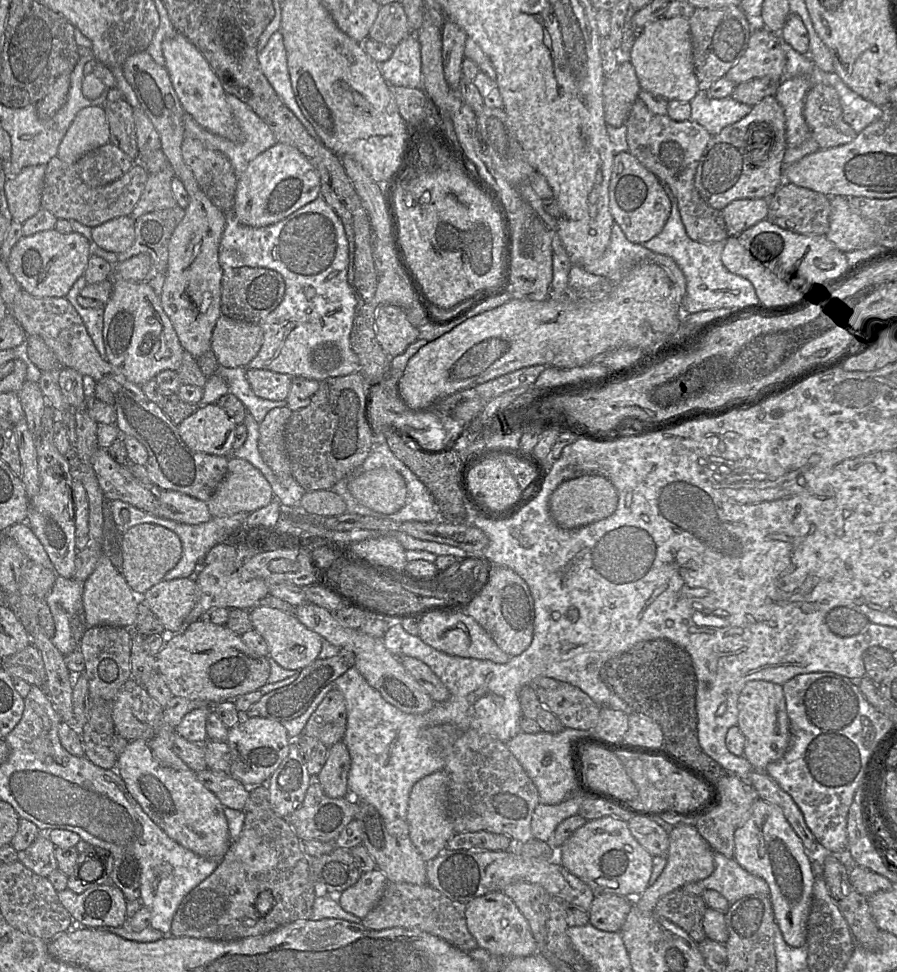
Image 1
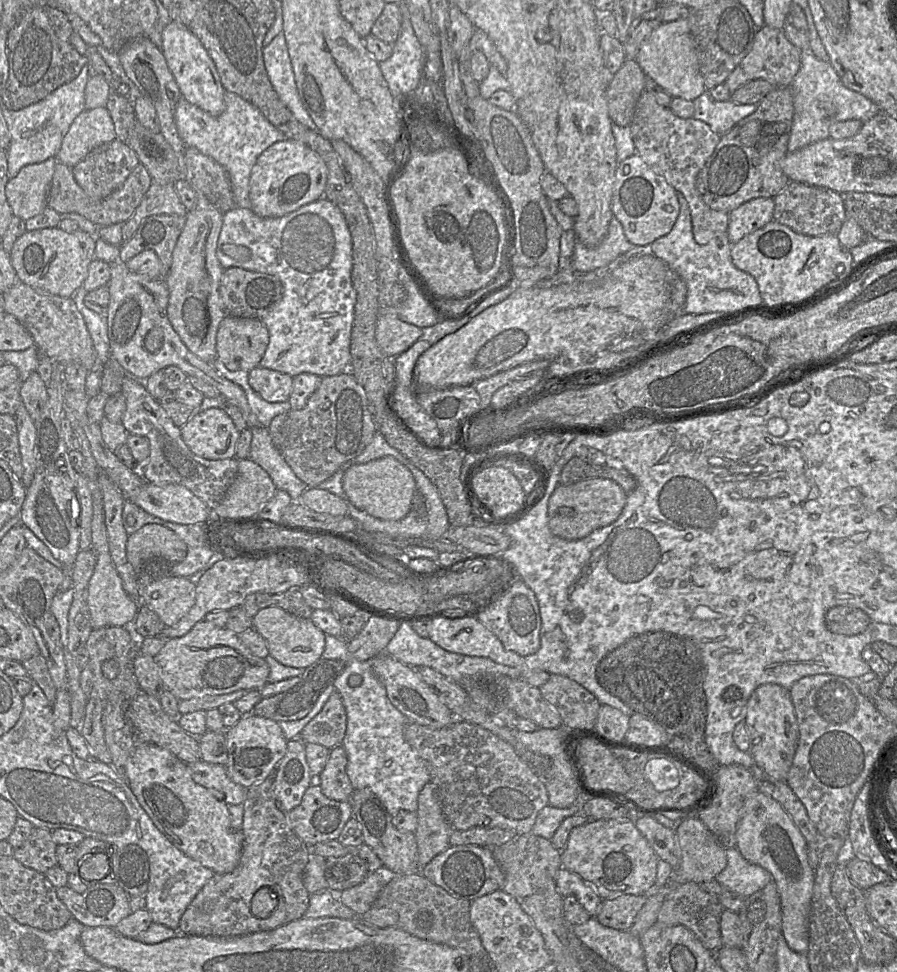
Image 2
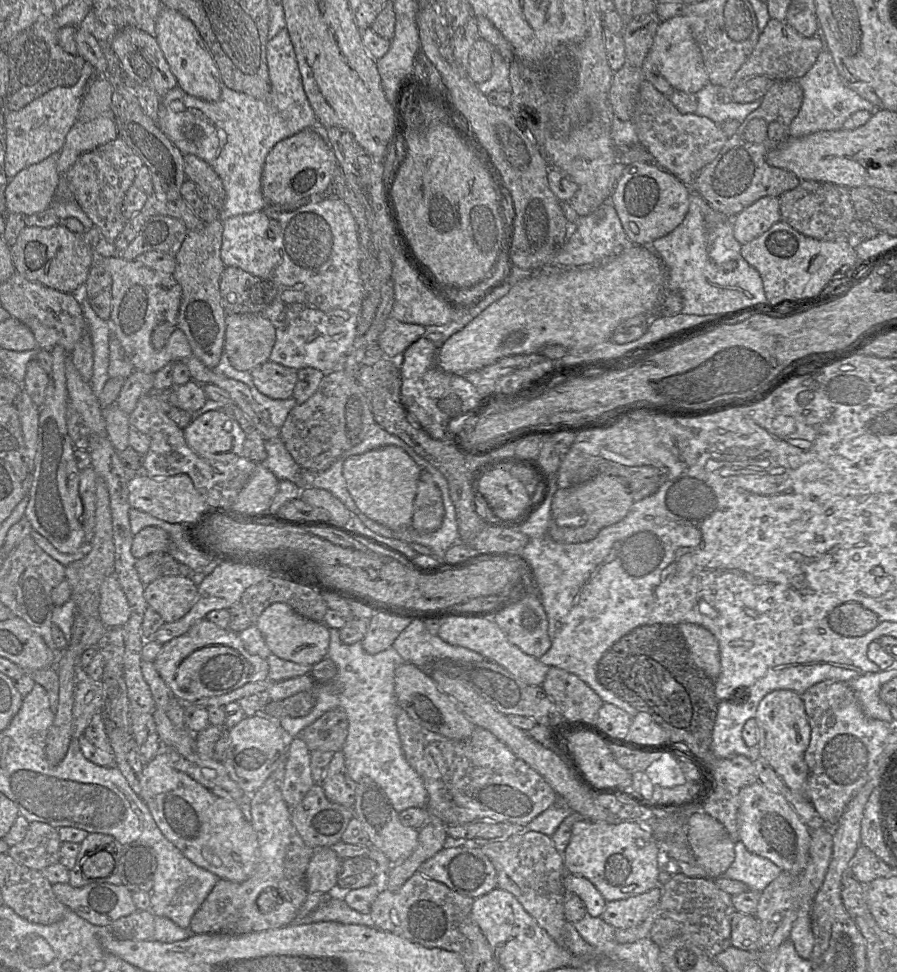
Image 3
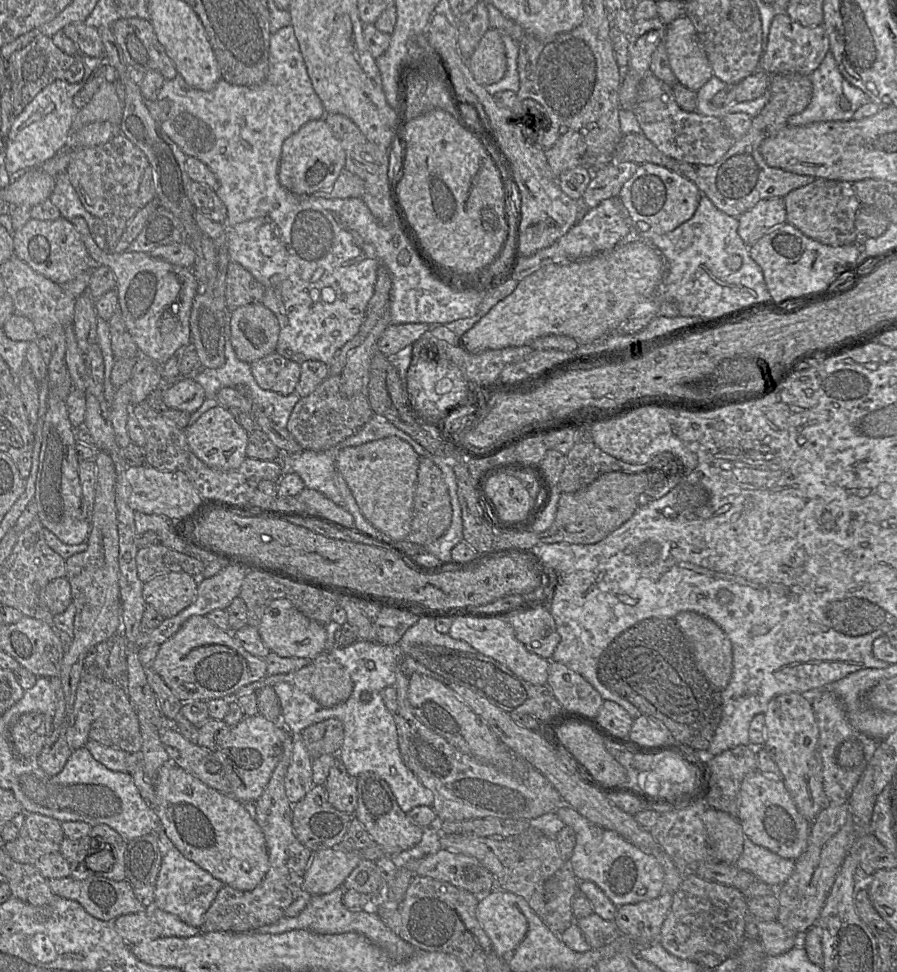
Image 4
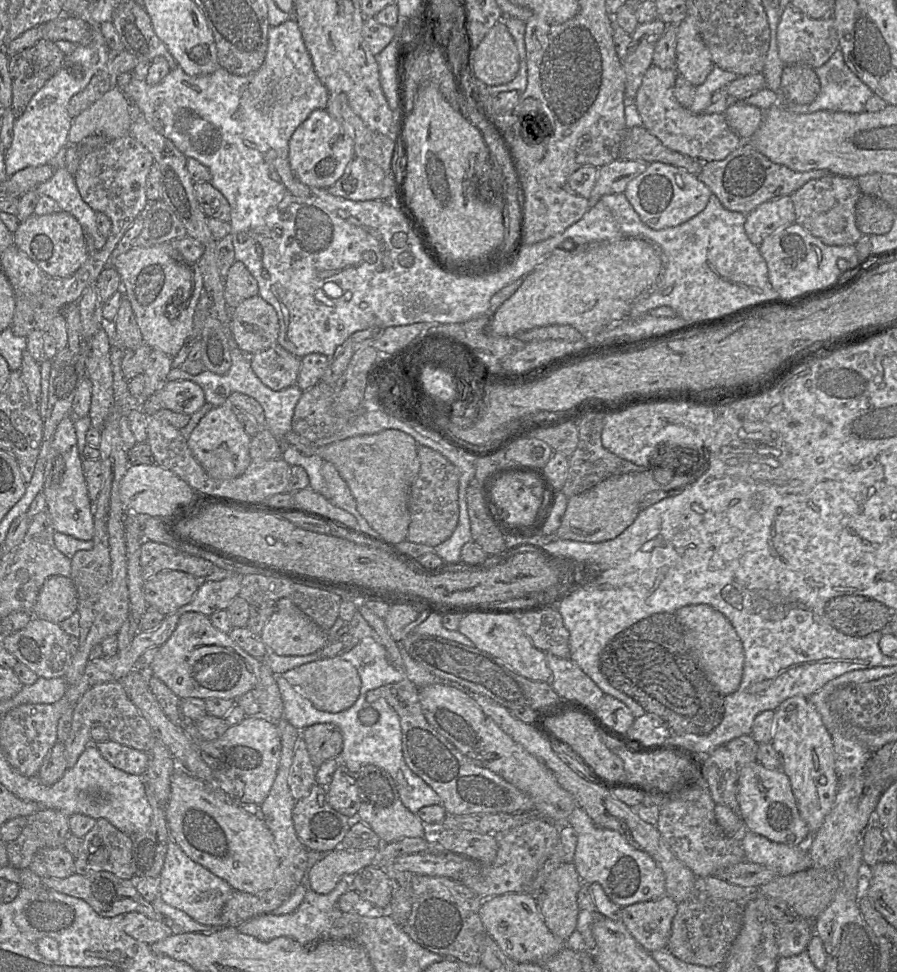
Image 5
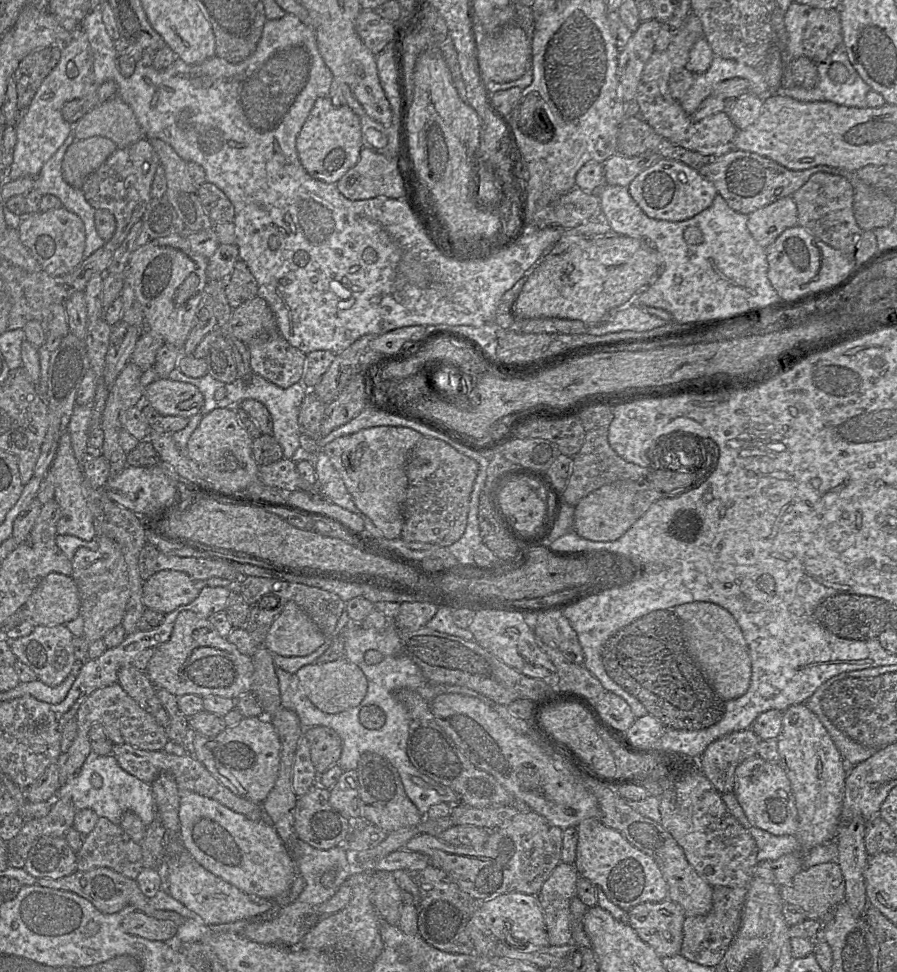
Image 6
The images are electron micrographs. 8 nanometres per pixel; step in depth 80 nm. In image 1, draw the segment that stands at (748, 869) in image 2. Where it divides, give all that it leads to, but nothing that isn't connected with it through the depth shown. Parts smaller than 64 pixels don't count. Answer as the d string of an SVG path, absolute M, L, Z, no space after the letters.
M718 852L713 854L714 871L712 874L697 881L703 889L719 892L725 897L729 905L740 898L752 894L769 896L769 887L760 877L744 870L734 858L726 858Z

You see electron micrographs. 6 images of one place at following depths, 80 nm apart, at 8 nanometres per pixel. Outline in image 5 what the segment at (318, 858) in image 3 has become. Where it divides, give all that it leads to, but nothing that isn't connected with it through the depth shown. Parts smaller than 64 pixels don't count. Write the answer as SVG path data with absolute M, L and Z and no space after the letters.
M377 848L365 850L335 849L316 862L309 870L308 877L312 890L327 895L347 875L354 875L372 865L378 853Z

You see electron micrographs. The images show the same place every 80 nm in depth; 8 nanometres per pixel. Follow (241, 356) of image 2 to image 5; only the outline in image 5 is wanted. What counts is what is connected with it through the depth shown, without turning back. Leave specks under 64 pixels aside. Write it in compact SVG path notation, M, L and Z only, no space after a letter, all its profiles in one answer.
M257 295L232 310L231 330L238 348L250 356L277 343L278 315L273 306Z

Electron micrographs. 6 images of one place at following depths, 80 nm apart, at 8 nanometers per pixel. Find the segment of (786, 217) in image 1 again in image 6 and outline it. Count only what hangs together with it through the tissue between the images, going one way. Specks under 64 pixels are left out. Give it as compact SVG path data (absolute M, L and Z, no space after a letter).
M818 172L791 197L797 206L798 225L832 248L846 255L854 255L863 230L853 213L853 187L845 177Z

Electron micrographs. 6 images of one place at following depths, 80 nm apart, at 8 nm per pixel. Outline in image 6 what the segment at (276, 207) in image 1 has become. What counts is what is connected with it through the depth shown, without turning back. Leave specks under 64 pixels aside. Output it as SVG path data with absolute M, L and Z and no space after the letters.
M329 96L320 97L297 136L296 149L302 166L311 177L337 183L359 159L362 149L360 119L349 106L335 106Z

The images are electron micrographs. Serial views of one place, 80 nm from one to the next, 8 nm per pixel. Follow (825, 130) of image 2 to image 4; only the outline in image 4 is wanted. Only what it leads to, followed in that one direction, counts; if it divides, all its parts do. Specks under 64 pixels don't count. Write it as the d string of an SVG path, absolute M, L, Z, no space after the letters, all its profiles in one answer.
M830 51L820 66L808 77L813 84L812 100L802 112L788 119L789 126L805 126L814 122L848 121L853 118L853 114L858 108L871 102L867 94L843 77Z

